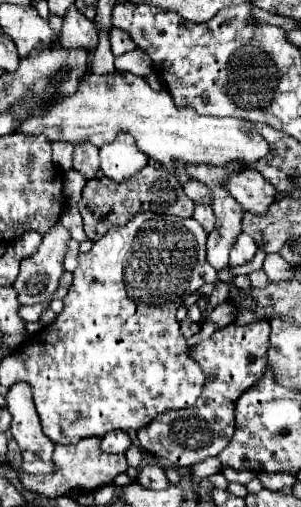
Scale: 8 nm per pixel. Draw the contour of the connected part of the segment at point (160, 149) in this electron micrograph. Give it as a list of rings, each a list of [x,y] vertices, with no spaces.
[[[115,71],[109,75],[87,75],[79,83],[75,95],[55,103],[45,117],[29,117],[19,125],[21,133],[43,133],[49,141],[91,141],[101,147],[105,141],[113,141],[117,133],[131,133],[139,149],[151,159],[159,161],[167,169],[185,165],[227,165],[241,161],[245,165],[257,163],[259,159],[273,157],[269,143],[253,133],[253,123],[245,119],[219,119],[199,115],[193,107],[175,107],[173,97],[167,89],[155,91],[151,85],[129,71]]]

